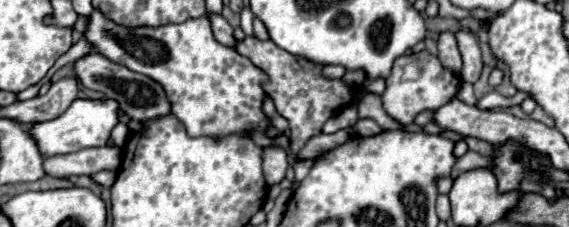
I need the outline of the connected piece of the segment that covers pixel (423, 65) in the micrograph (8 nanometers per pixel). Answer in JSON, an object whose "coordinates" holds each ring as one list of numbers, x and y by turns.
{"coordinates":[[420,51,420,53,408,53,408,55,400,55,394,61,392,67,392,75,386,79,386,91,382,95,382,103,384,109,390,117,394,117,396,121,410,125,414,121,414,117,426,109,440,109,442,105,446,105,448,101,452,101,460,89,460,77,456,73,452,73,450,69,446,69,438,57,430,55,428,51]]}

